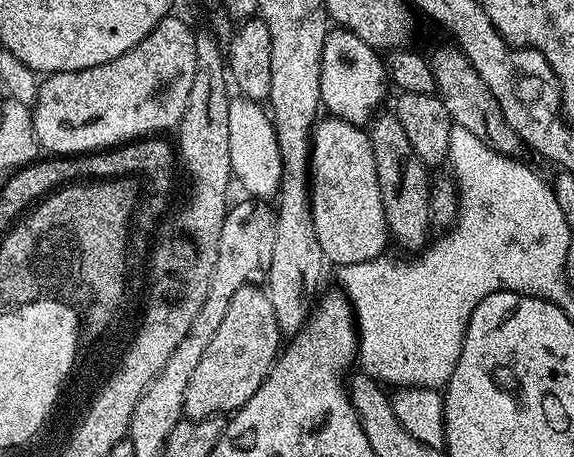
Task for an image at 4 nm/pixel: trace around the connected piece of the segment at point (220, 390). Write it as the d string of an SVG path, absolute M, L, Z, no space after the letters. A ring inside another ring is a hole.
M262 286L236 290L228 302L228 314L224 314L224 322L220 322L220 330L212 334L208 350L204 350L196 370L192 370L188 390L184 390L185 415L191 420L206 420L210 416L221 417L222 412L237 412L256 390L260 390L283 344L284 337L276 322L269 291Z

